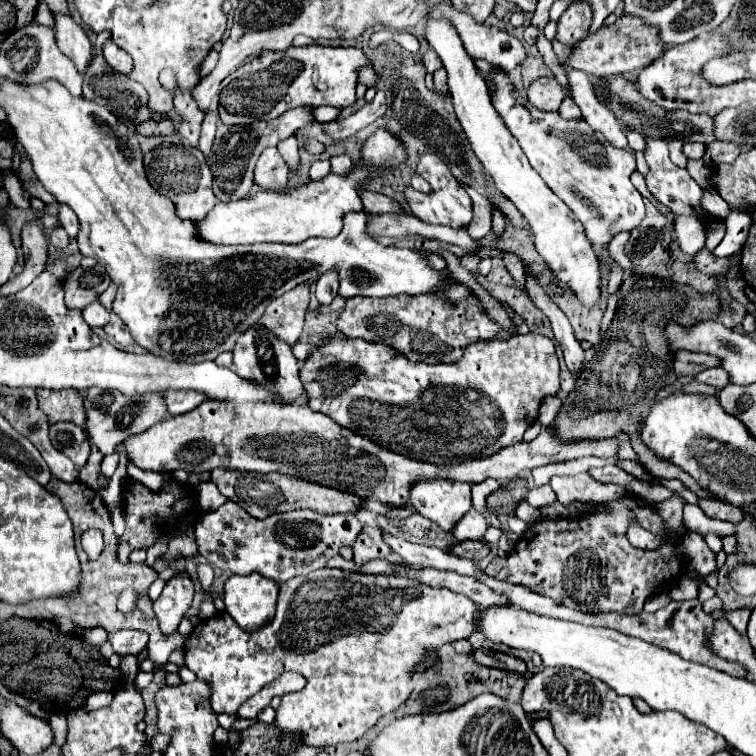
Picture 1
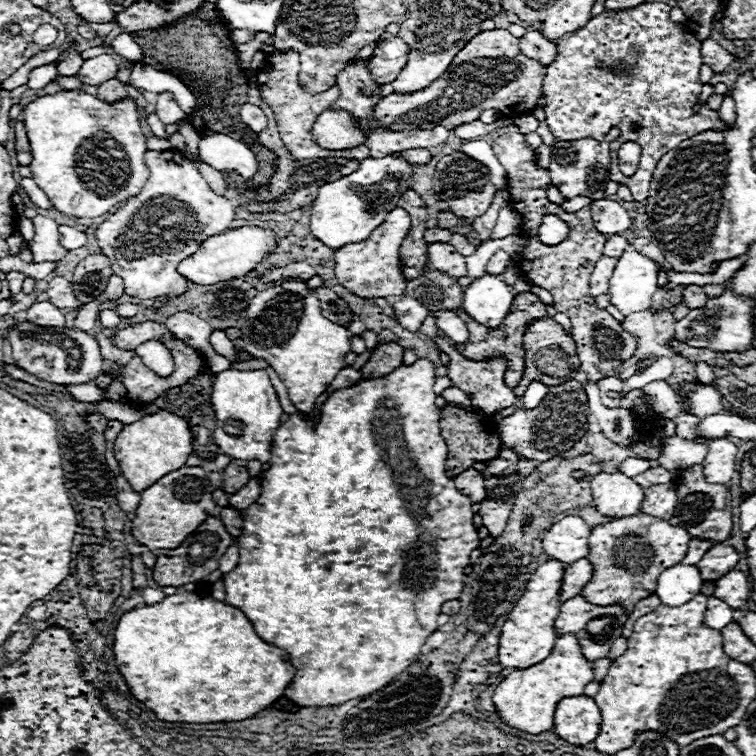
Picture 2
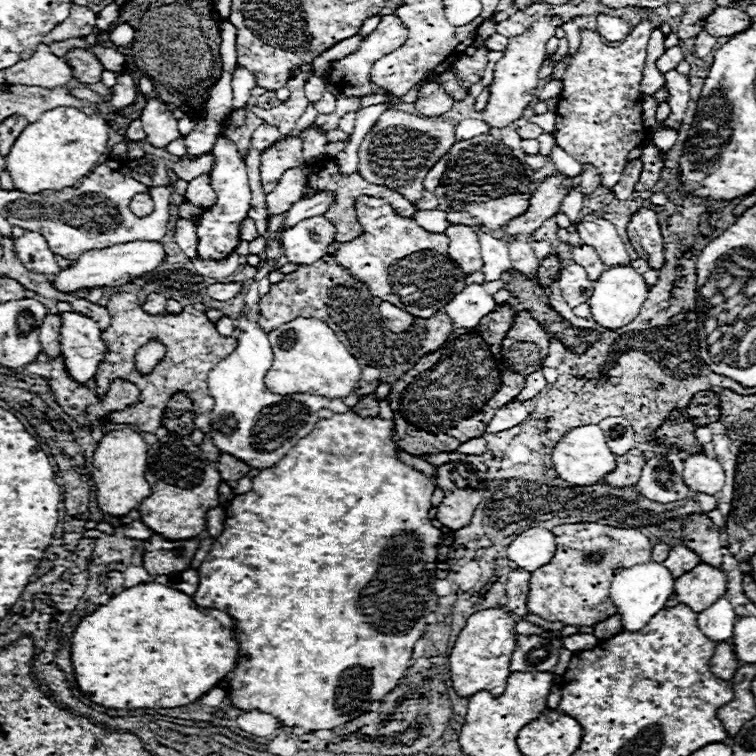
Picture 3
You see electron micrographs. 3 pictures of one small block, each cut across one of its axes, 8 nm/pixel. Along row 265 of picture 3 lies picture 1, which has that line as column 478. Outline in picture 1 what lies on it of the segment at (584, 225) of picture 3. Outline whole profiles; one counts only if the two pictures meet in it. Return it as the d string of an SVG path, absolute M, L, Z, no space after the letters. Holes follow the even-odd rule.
M320 568L316 572L310 572L306 576L296 576L284 584L280 584L280 594L278 594L278 604L276 604L276 614L272 618L272 622L268 626L262 626L254 632L244 632L232 618L228 618L226 612L216 612L212 618L208 620L200 620L200 624L190 632L186 646L184 646L184 654L186 654L186 666L198 676L198 680L206 682L212 690L210 696L210 706L216 714L226 712L226 714L236 714L236 710L240 708L240 704L244 700L248 700L250 696L254 696L256 692L260 692L266 684L274 682L282 672L286 670L294 670L300 672L306 678L306 688L302 688L302 692L294 692L294 694L284 694L282 696L282 704L280 708L276 708L276 718L274 724L280 732L284 734L300 734L302 744L306 746L318 746L318 748L326 748L326 746L336 746L336 744L344 744L344 742L354 742L358 738L362 738L368 730L372 730L376 726L376 722L394 712L400 704L406 702L406 698L412 692L410 686L410 670L424 660L424 652L426 648L432 650L440 650L442 644L446 642L454 642L460 638L468 638L472 632L478 630L478 620L480 620L480 612L482 606L474 604L472 600L468 600L466 596L460 596L448 588L432 588L428 584L422 584L418 580L412 578L404 578L404 576L382 576L382 574L364 574L364 572L354 572L354 570L338 570L338 568Z

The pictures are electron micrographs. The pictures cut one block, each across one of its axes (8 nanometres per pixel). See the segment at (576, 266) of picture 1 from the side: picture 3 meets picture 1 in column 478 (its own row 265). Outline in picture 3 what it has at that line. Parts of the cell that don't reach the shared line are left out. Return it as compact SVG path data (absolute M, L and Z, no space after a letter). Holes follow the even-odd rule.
M136 240L136 242L128 242L128 244L118 244L112 248L104 248L104 250L90 250L84 252L80 256L78 262L74 262L74 266L62 270L60 274L56 274L54 288L64 290L64 292L76 292L82 288L102 288L102 286L122 286L122 284L130 284L136 278L142 278L144 274L156 270L166 258L166 250L160 242L150 242L150 240Z

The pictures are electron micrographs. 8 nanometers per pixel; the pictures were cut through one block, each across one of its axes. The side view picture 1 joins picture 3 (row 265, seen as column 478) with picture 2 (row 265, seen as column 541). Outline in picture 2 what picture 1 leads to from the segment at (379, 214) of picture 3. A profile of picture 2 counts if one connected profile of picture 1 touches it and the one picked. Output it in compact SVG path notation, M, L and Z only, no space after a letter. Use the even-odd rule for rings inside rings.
M396 208L388 218L370 234L368 240L358 244L348 244L336 250L334 254L334 272L336 280L348 288L356 296L364 298L390 298L390 296L404 296L408 290L408 280L402 272L400 260L400 246L406 238L410 228L410 216L406 210Z

